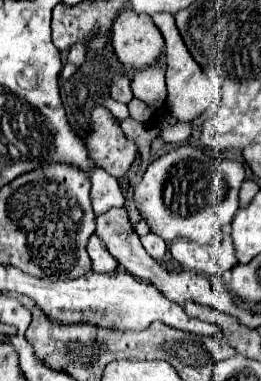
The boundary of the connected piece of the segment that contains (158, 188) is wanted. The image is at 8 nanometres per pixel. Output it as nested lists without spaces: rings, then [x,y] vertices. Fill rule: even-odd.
[[[194,146],[174,148],[148,164],[142,180],[136,186],[134,200],[150,230],[166,242],[190,238],[208,244],[222,228],[232,222],[238,210],[238,190],[244,180],[244,166],[232,160],[218,160],[210,152]]]

